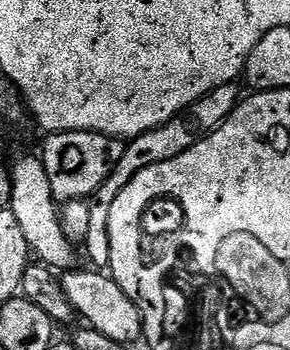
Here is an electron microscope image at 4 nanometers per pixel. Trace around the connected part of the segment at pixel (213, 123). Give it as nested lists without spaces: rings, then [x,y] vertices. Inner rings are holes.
[[[232,82],[228,85],[220,85],[220,89],[212,89],[212,93],[205,95],[199,103],[193,103],[188,110],[172,117],[172,121],[148,133],[137,135],[123,146],[122,156],[116,169],[108,173],[104,185],[100,185],[100,189],[92,196],[92,202],[89,204],[91,207],[90,224],[86,227],[86,255],[95,263],[91,263],[95,268],[109,268],[108,213],[112,209],[112,201],[116,201],[116,197],[124,193],[124,185],[128,185],[128,181],[132,181],[132,177],[136,177],[140,169],[148,169],[148,165],[160,165],[160,161],[172,161],[172,157],[180,157],[180,153],[192,149],[192,145],[196,145],[199,139],[212,134],[237,109],[240,102],[238,86],[237,82]]]

